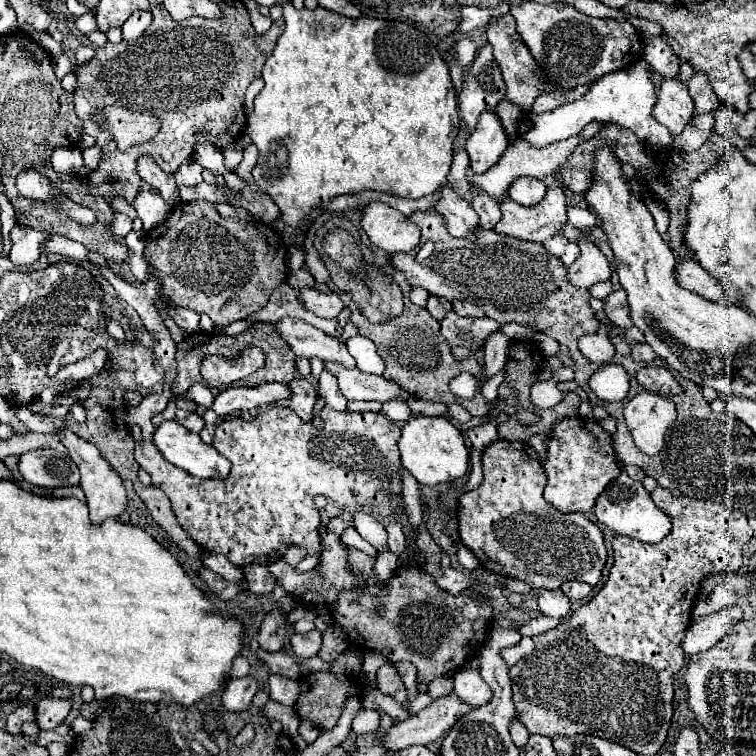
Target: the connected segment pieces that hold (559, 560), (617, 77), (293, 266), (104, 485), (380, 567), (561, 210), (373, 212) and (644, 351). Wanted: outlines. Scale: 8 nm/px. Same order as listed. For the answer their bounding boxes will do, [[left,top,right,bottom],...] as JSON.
[[458,442,606,590],[520,62,672,148],[288,248,304,270],[60,430,126,524],[376,550,398,580],[494,176,568,242],[362,202,420,254],[632,344,656,362]]

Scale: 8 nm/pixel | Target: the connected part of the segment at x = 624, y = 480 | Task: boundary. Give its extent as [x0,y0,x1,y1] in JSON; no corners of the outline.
[594,464,670,542]

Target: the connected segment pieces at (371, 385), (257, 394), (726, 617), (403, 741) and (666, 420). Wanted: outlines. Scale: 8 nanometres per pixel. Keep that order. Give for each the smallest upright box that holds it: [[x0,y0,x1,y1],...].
[[324,362,406,402],[210,382,288,417],[684,606,742,656],[384,694,474,750],[625,391,676,454]]

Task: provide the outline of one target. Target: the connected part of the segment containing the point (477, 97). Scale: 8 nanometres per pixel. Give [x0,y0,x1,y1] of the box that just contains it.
[458,42,506,134]

